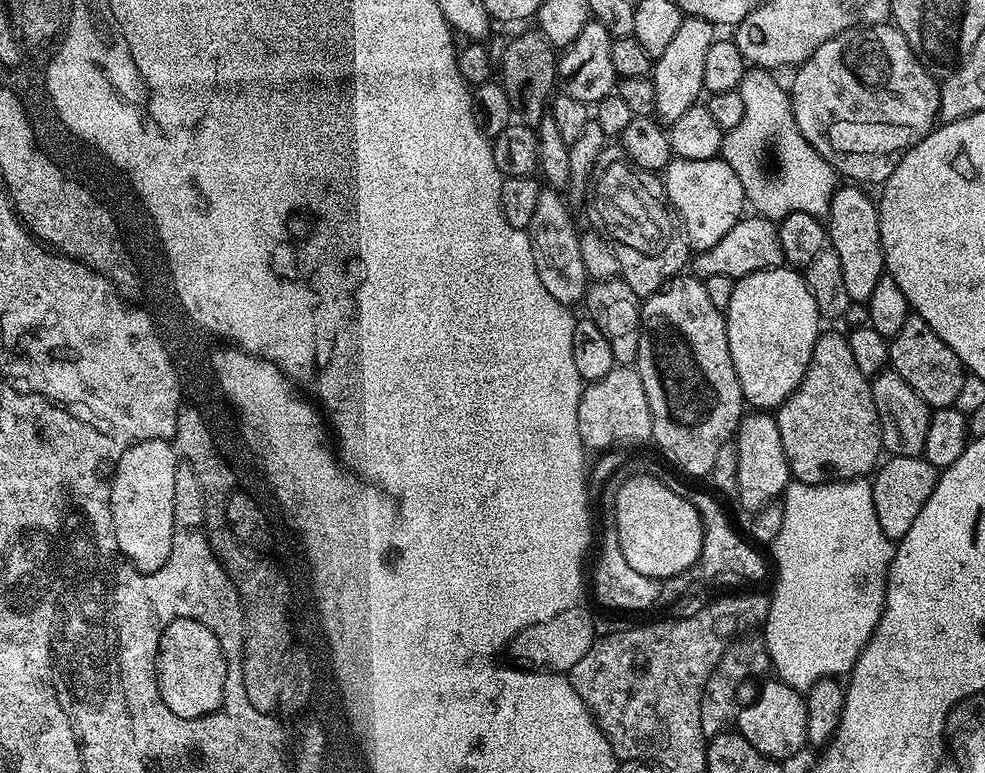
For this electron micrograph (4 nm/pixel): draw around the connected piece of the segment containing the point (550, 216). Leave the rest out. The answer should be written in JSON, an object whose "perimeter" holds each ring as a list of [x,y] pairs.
{"perimeter":[[[541,189],[537,209],[534,210],[526,231],[533,251],[534,266],[537,267],[542,286],[545,286],[558,302],[574,306],[583,301],[590,277],[582,263],[578,228],[574,226],[567,201],[564,202],[561,196],[563,195],[557,189]]]}

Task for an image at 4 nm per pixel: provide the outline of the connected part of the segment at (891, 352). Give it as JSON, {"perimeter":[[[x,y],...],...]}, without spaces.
{"perimeter":[[[910,314],[906,322],[902,322],[902,330],[898,330],[896,336],[891,337],[888,346],[888,362],[891,371],[898,373],[922,398],[928,403],[929,409],[950,408],[955,405],[958,394],[962,391],[962,382],[966,375],[964,363],[926,326],[926,322],[915,314]]]}

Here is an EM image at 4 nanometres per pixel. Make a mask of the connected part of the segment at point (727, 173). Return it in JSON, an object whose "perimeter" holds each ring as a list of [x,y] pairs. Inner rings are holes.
{"perimeter":[[[673,158],[662,173],[664,189],[684,226],[688,243],[696,252],[710,250],[745,215],[746,197],[738,174],[722,158],[681,160]]]}

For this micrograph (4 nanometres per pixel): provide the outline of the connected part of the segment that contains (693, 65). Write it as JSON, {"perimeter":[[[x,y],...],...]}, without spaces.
{"perimeter":[[[685,16],[674,33],[674,39],[666,45],[660,56],[655,57],[650,73],[656,99],[655,115],[665,125],[671,126],[675,120],[682,118],[690,106],[694,106],[701,99],[704,92],[702,73],[706,70],[706,53],[714,39],[714,26],[697,16]]]}

